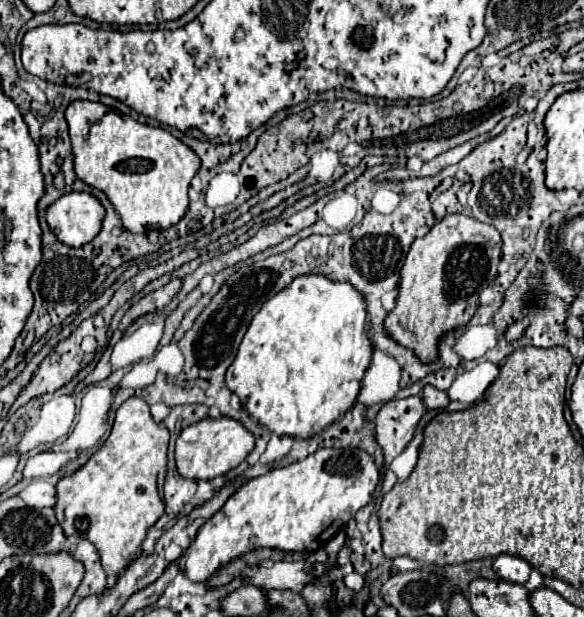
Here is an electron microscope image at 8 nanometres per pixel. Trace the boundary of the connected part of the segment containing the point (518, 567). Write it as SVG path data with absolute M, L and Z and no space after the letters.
M498 555L494 561L494 571L510 583L518 583L524 585L532 573L532 565L528 565L528 561L524 561L522 557L514 557L514 555Z

